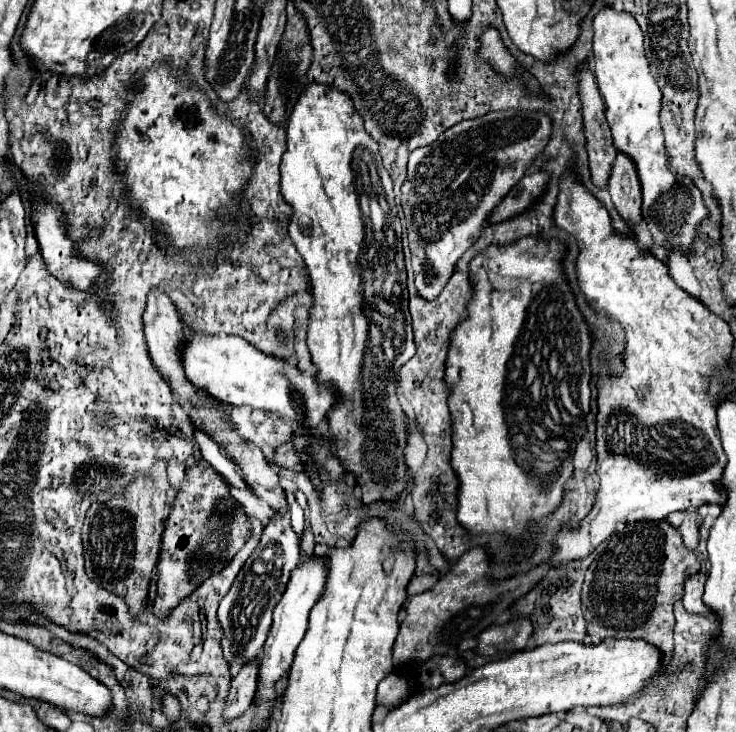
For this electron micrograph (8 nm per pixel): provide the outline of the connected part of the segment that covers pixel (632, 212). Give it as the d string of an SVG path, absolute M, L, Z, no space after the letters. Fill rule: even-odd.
M619 153L615 159L609 179L609 193L617 213L629 223L629 235L633 237L641 223L641 187L635 165L623 153Z

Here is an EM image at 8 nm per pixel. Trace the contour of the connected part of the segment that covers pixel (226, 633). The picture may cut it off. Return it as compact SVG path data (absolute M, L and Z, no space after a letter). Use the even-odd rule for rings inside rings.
M273 511L269 515L269 525L263 529L263 537L257 549L251 553L245 567L233 581L233 587L221 599L217 609L217 621L223 629L221 651L229 665L249 663L257 659L265 643L265 635L269 633L269 623L273 623L273 607L277 605L277 599L281 599L281 591L285 591L285 583L289 581L289 575L299 561L299 535L291 527L289 511ZM233 621L237 621L239 625L239 639L235 639L233 635Z

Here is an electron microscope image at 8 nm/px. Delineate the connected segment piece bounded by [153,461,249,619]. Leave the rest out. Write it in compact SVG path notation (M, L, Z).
M199 461L189 465L161 533L153 599L155 615L165 619L181 599L189 597L205 579L233 561L245 539L249 539L249 517L243 505L231 497L227 483L215 469L201 467Z

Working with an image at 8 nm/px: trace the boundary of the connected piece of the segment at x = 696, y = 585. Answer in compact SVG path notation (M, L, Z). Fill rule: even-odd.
M697 573L691 575L685 581L685 593L683 593L683 605L687 611L691 613L699 613L699 615L711 615L709 607L703 603L703 587L705 587L707 575L705 573Z

